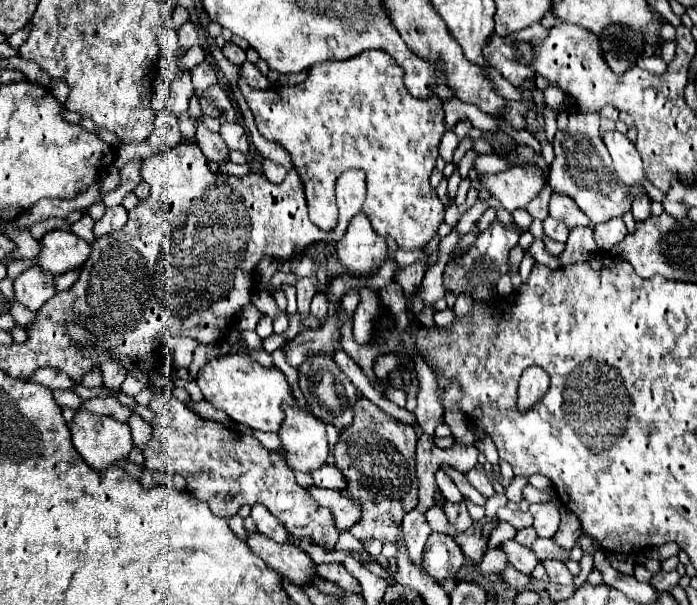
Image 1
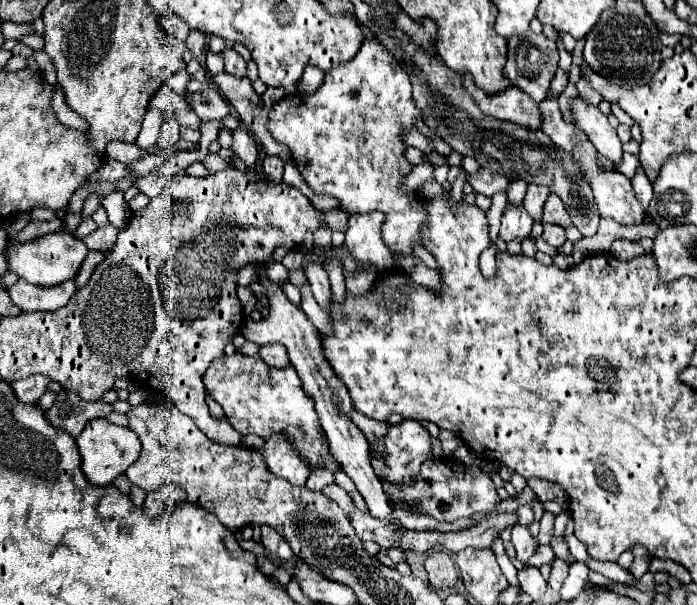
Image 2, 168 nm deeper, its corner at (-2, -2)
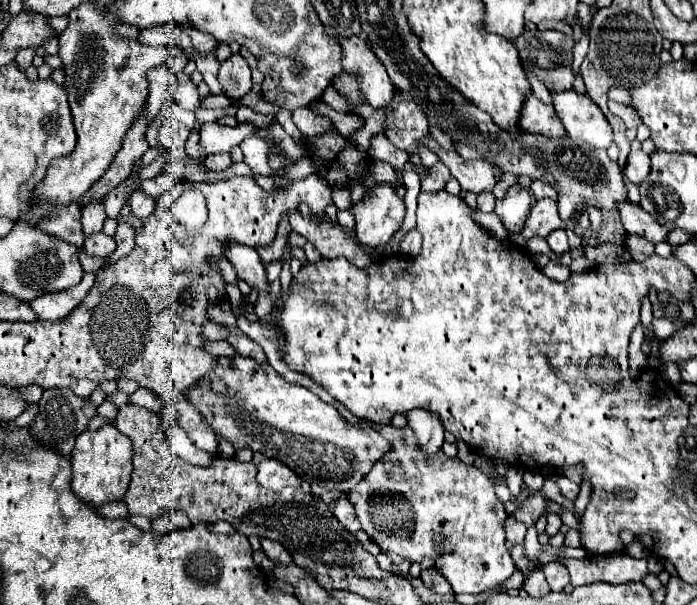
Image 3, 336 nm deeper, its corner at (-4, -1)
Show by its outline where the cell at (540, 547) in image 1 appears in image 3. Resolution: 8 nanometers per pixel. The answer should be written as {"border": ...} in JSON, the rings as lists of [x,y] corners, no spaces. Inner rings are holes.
{"border":[[[506,519],[504,529],[506,529],[506,539],[508,539],[508,543],[512,543],[512,545],[524,543],[524,535],[526,535],[526,525],[524,525],[524,523],[514,521],[514,519]]]}

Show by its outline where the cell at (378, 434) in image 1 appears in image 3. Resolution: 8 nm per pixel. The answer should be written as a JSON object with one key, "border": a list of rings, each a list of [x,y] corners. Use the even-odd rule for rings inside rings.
{"border":[[[412,409],[406,415],[406,419],[408,419],[408,427],[412,427],[412,431],[420,443],[420,449],[426,455],[434,455],[436,451],[442,449],[444,427],[442,427],[440,417],[432,415],[430,411],[424,411],[424,409]]]}

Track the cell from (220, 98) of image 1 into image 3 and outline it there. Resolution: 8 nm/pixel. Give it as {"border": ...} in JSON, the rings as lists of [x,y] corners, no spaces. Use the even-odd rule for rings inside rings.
{"border":[[[178,83],[172,97],[174,97],[174,101],[176,101],[182,109],[186,109],[186,111],[194,111],[194,109],[198,109],[200,103],[202,103],[202,101],[200,101],[200,95],[196,93],[194,83]]]}

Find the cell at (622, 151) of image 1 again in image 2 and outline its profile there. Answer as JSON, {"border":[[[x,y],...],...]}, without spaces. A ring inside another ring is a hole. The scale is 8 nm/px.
{"border":[[[574,98],[570,104],[570,112],[576,128],[580,128],[588,136],[588,140],[594,144],[598,154],[602,154],[612,162],[620,162],[622,142],[616,130],[608,124],[608,118],[598,110],[598,106]]]}

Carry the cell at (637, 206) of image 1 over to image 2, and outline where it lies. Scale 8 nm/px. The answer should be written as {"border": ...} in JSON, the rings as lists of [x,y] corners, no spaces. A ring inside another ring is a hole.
{"border":[[[642,166],[636,168],[636,174],[634,174],[634,178],[630,182],[632,182],[632,188],[634,188],[634,194],[636,194],[638,202],[644,208],[648,208],[648,204],[652,200],[652,182],[648,180],[648,176],[646,176],[646,172],[644,172]]]}

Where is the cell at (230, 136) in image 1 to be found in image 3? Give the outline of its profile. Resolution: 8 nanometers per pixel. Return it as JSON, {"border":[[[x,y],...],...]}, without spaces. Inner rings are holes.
{"border":[[[250,135],[240,143],[240,149],[244,153],[244,163],[254,171],[254,173],[262,173],[262,175],[282,175],[276,173],[268,167],[268,143],[258,137],[258,135]]]}

